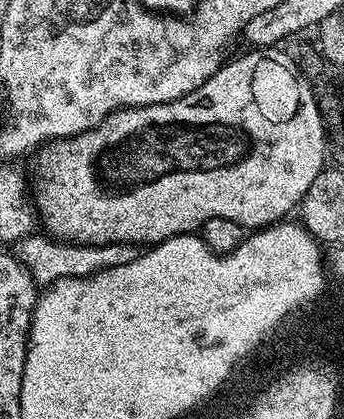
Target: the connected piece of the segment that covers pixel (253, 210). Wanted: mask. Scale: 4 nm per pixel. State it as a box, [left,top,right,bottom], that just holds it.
[36,48,328,246]

